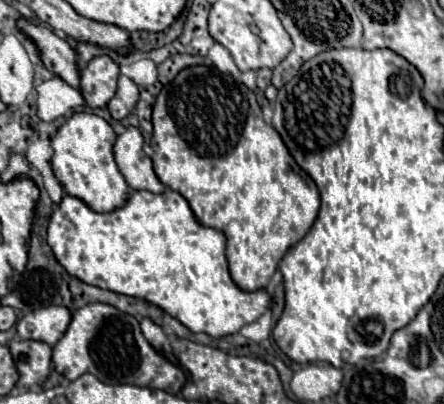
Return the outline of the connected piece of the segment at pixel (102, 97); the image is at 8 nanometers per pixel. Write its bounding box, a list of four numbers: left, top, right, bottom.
[80,55,116,107]

